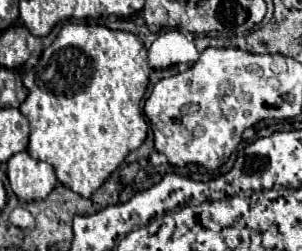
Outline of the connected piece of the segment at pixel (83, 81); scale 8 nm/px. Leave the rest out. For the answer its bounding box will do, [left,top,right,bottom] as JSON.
[20,23,148,197]

